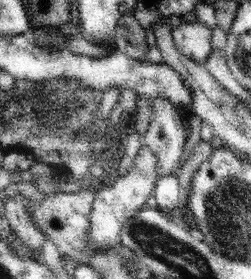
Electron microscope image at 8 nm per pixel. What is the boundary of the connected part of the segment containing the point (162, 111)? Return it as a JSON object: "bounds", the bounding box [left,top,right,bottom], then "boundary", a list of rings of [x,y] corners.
{"bounds":[144,96,188,179],"boundary":[[[154,96],[149,99],[151,105],[151,121],[148,130],[144,134],[144,144],[154,152],[154,156],[158,157],[158,179],[161,176],[174,173],[174,170],[180,166],[182,160],[182,152],[187,141],[188,130],[184,129],[183,114],[179,113],[179,107],[172,104],[165,96]]]}

